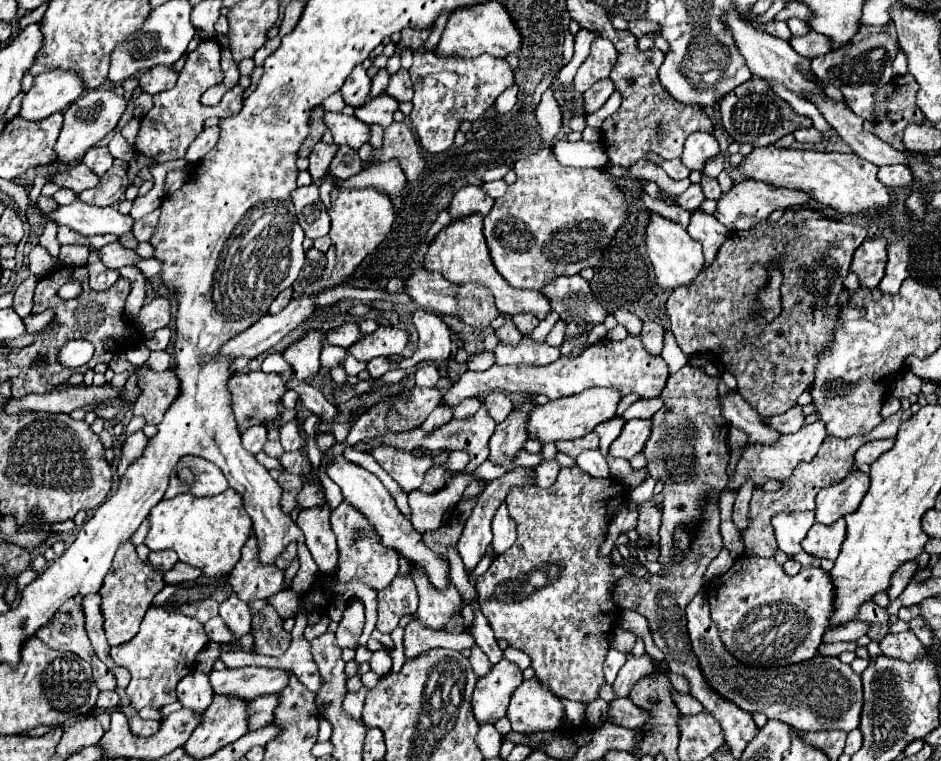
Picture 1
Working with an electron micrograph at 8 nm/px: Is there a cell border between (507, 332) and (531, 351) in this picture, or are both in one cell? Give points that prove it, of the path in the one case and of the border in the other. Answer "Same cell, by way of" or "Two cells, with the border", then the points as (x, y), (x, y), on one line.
Two cells, with the border (500, 343), (517, 345), (519, 344), (519, 342), (521, 342), (521, 340), (523, 340), (524, 335)

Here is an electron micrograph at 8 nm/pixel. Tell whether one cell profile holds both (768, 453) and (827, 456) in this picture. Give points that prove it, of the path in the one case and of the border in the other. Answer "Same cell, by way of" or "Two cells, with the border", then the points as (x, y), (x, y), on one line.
Two cells, with the border (782, 481), (790, 478), (790, 475), (793, 474), (795, 468), (801, 462), (812, 462), (828, 435)

